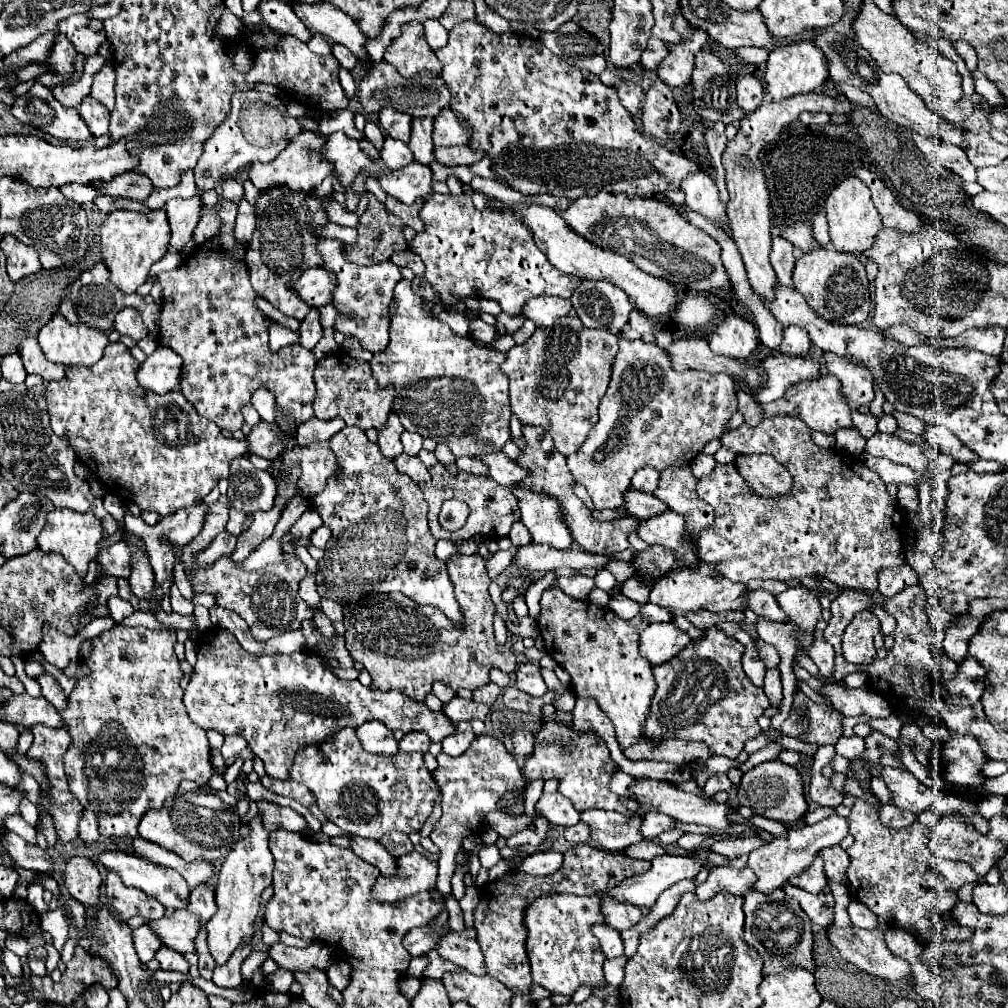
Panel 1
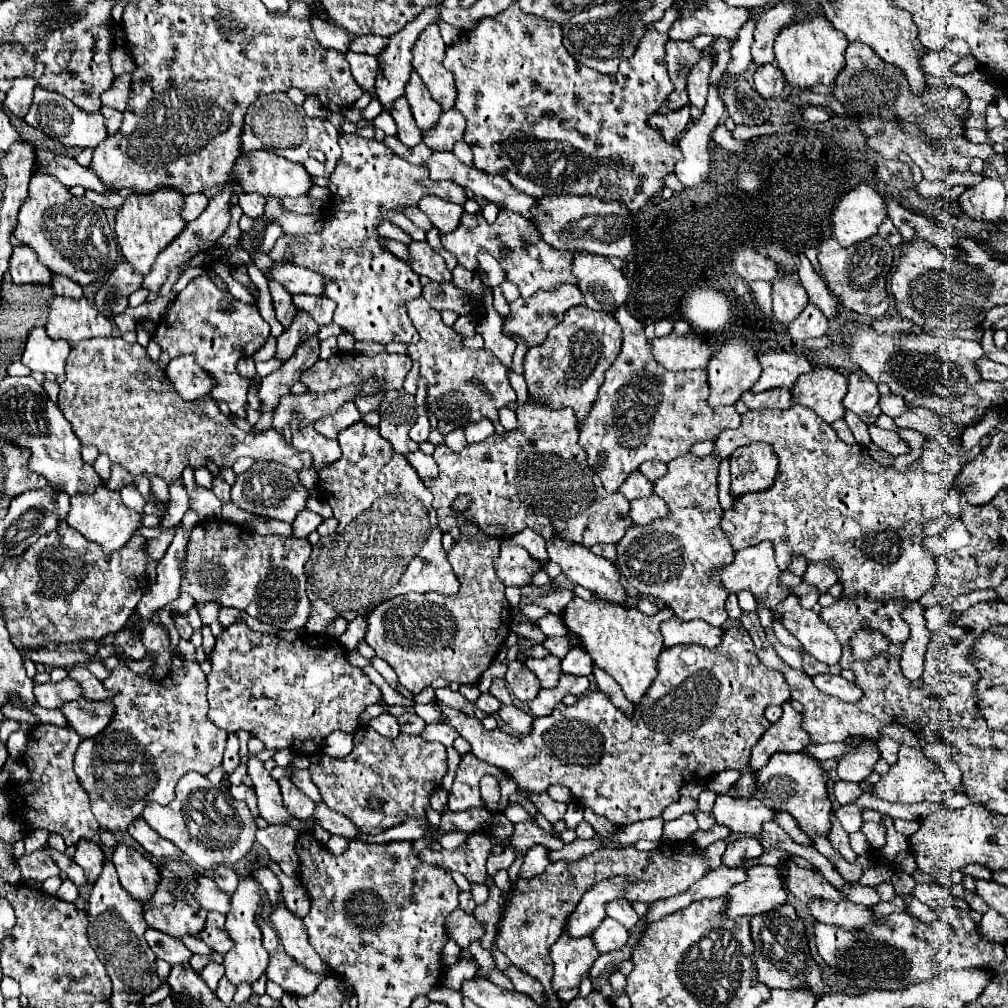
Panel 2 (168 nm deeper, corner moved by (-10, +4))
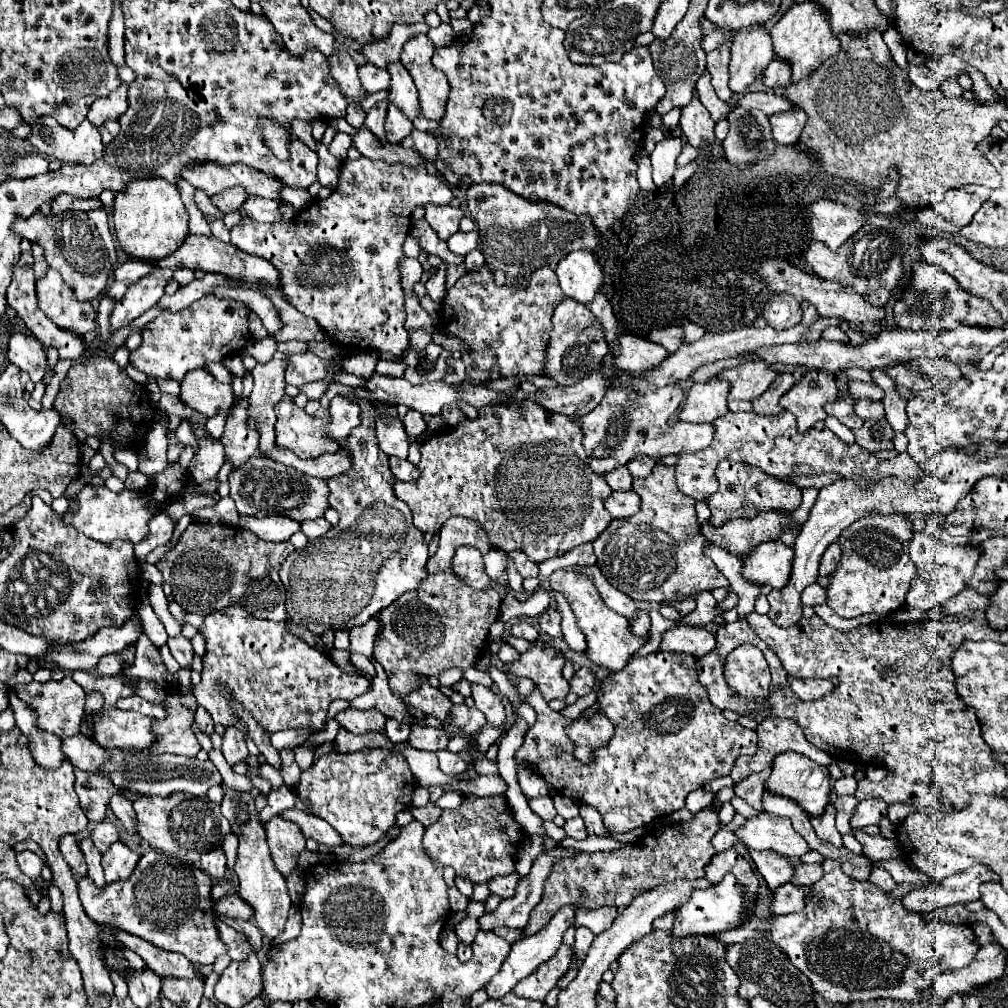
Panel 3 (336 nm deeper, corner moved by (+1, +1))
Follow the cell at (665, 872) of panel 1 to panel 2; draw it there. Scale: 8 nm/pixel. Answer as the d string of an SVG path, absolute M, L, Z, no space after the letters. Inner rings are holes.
M612 878L612 880L604 880L594 884L578 902L576 910L572 912L572 916L568 918L566 924L566 932L570 938L582 938L588 936L596 930L596 926L600 926L600 922L606 918L606 902L610 900L618 900L624 894L624 888L628 886L628 878Z

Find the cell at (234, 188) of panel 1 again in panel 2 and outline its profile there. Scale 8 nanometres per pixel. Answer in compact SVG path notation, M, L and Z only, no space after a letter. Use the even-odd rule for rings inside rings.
M240 194L238 196L238 206L250 218L260 218L264 214L264 204L266 204L266 198L260 194Z

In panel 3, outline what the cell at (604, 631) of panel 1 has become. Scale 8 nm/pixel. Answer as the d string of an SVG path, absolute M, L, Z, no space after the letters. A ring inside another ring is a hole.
M567 567L567 569L563 569L563 571L555 571L555 573L549 577L551 589L559 591L559 593L567 599L567 603L569 603L569 607L571 607L575 619L577 619L577 625L579 625L581 633L585 635L585 639L587 639L587 651L585 651L587 657L589 657L595 665L605 667L607 671L617 673L617 671L621 671L621 669L627 665L627 661L629 661L649 639L647 639L647 637L637 637L637 635L633 635L631 629L629 629L629 621L627 621L625 617L613 613L613 611L601 601L601 597L599 597L599 593L597 593L595 585L593 585L587 577L577 575L573 569L575 569L575 567Z

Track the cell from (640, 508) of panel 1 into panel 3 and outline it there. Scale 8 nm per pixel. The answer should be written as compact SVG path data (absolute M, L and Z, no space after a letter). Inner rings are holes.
M625 465L621 469L613 469L613 473L607 473L605 481L613 491L631 491L631 473Z

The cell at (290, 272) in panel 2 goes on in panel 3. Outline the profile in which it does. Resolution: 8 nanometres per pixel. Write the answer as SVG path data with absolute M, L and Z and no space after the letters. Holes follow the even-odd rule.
M187 235L187 239L183 241L183 245L171 253L169 257L165 257L165 261L153 261L153 265L161 265L169 267L169 269L181 269L181 267L189 267L189 269L201 269L205 273L221 273L225 277L233 277L233 279L243 279L249 283L257 283L257 281L265 281L269 285L281 285L281 275L279 271L265 259L261 257L253 257L243 253L241 249L237 249L231 243L223 243L219 239L213 237L197 237L197 235Z

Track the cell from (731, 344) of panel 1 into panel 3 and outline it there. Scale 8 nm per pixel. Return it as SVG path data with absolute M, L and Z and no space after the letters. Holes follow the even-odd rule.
M711 377L705 383L693 383L687 399L681 407L681 421L711 423L727 413L727 395L731 383L719 377Z

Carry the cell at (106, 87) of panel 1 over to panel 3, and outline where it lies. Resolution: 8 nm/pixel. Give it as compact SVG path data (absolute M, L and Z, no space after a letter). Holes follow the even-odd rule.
M121 83L113 93L109 93L103 99L93 101L93 105L89 107L89 115L87 119L93 125L103 125L107 119L119 119L121 113L125 113L127 109L127 83Z

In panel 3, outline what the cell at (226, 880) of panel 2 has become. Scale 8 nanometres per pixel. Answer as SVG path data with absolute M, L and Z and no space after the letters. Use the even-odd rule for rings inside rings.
M213 849L213 853L205 853L205 857L201 857L201 869L215 881L223 881L227 873L223 849Z

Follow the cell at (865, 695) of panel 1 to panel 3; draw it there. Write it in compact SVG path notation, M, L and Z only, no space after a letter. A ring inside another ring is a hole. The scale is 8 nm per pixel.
M789 679L789 687L793 689L793 693L803 699L803 701L815 701L815 699L823 699L825 695L829 695L833 691L833 683L827 679Z

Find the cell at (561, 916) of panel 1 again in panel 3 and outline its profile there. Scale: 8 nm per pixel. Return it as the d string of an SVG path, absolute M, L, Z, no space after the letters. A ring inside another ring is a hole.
M561 945L559 951L545 963L541 963L529 977L521 979L513 993L517 997L529 997L537 1001L545 1001L547 993L557 987L557 981L569 971L571 965L571 947Z

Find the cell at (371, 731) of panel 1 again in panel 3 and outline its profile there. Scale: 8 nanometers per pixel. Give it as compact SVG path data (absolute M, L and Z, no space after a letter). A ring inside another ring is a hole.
M345 709L337 713L337 721L341 727L351 733L385 733L385 717L379 711L357 711Z

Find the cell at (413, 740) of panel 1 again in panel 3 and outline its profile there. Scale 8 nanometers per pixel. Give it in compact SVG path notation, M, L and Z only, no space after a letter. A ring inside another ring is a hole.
M411 727L409 745L423 751L439 751L445 749L449 743L449 735L439 729L423 729L423 727Z

